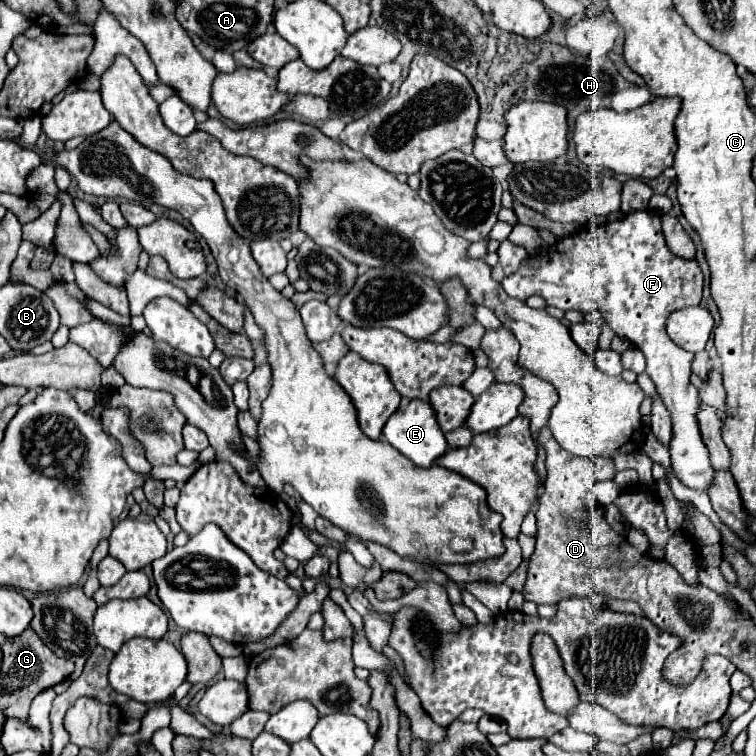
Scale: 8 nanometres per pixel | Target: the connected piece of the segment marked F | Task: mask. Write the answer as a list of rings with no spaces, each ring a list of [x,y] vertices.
[[[650,210],[634,212],[634,214],[626,214],[624,218],[616,222],[586,228],[572,236],[566,236],[558,240],[554,246],[550,246],[536,264],[522,262],[518,272],[502,280],[502,286],[512,298],[518,298],[518,300],[526,300],[532,294],[538,294],[546,300],[548,306],[556,306],[560,310],[580,310],[582,314],[598,310],[618,336],[630,340],[636,348],[640,348],[640,352],[646,356],[646,362],[648,362],[646,374],[656,384],[656,392],[660,394],[662,402],[672,414],[672,440],[670,440],[672,470],[684,486],[692,490],[704,490],[704,492],[710,490],[710,484],[714,482],[716,472],[710,464],[710,454],[706,452],[706,444],[702,440],[698,418],[696,418],[696,412],[700,408],[700,396],[698,396],[698,390],[690,382],[694,356],[692,352],[678,348],[666,334],[666,320],[670,312],[680,310],[684,306],[700,304],[702,272],[696,260],[682,260],[668,250],[664,234],[660,230],[658,214]]]

